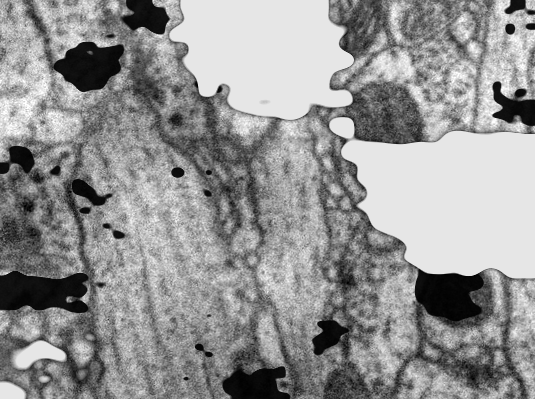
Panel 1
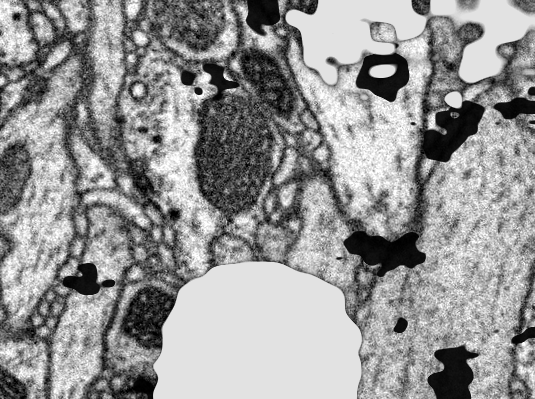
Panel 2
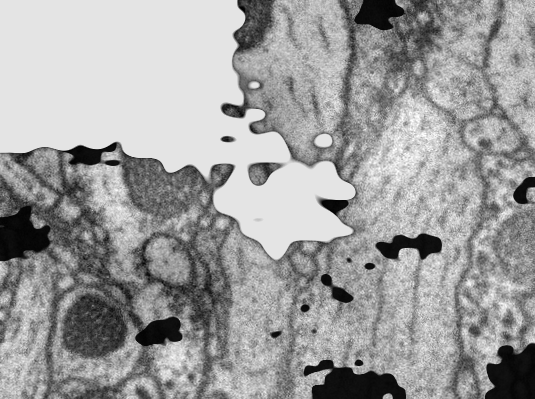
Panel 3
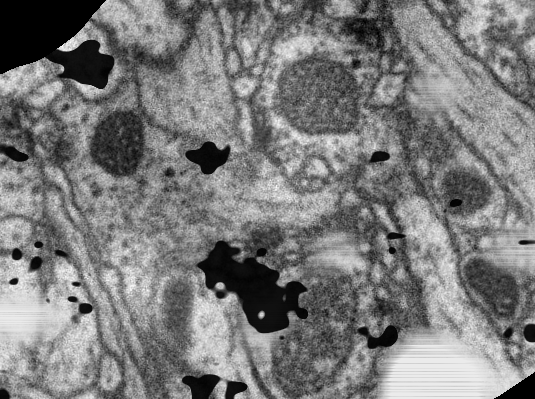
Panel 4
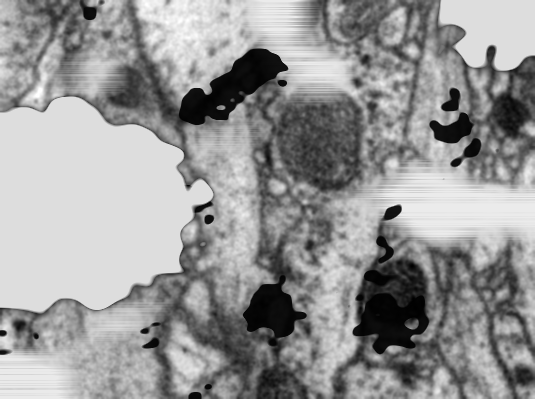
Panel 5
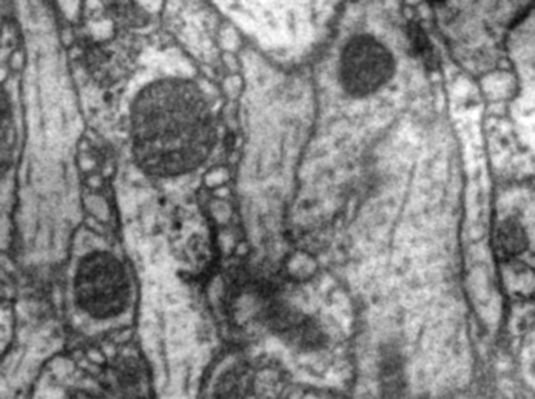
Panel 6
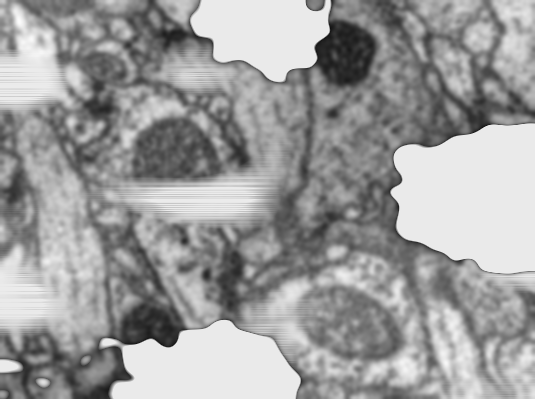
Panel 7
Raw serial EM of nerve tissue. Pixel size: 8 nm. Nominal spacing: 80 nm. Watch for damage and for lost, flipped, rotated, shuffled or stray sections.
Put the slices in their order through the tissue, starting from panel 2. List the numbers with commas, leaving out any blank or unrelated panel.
2, 3, 1, 5, 6, 7, 4

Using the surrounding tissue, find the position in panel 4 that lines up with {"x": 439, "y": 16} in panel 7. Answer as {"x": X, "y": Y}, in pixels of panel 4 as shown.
{"x": 28, "y": 190}

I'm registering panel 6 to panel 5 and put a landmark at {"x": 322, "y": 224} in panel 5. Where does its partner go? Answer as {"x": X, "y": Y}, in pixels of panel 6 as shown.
{"x": 173, "y": 212}

